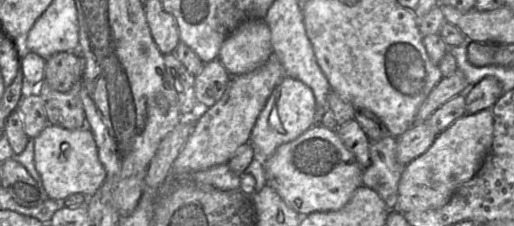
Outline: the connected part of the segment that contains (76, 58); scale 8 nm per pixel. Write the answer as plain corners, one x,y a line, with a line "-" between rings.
60,52
48,60
45,65
44,81
59,92
68,92
81,81
84,60
79,52

